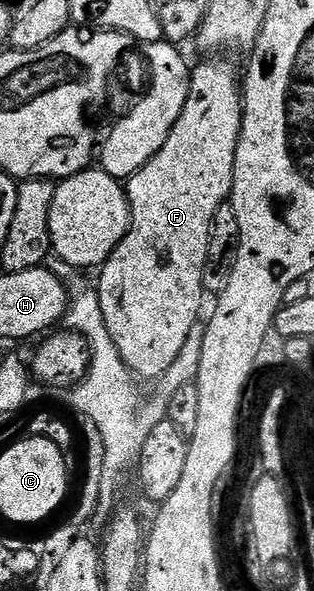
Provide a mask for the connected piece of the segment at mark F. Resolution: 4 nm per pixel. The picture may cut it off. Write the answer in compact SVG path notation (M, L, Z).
M203 59L199 66L191 73L191 89L186 90L187 102L181 111L181 119L173 123L173 131L169 131L169 139L165 139L165 147L145 163L141 171L137 171L133 176L126 178L125 188L127 190L127 201L131 205L131 229L121 239L121 243L113 251L113 255L108 261L103 262L98 270L99 281L97 288L101 299L101 315L105 315L105 327L109 327L109 335L117 347L123 362L131 368L136 378L155 377L162 379L165 371L173 367L177 355L181 355L181 347L185 347L189 331L200 324L199 312L203 309L203 276L205 275L205 263L209 255L209 243L211 242L211 229L215 226L215 216L222 205L228 204L231 188L233 187L233 175L235 174L235 156L237 155L237 143L241 135L243 126L243 94L241 92L241 73L235 70L235 65L231 61L215 61L219 59Z

